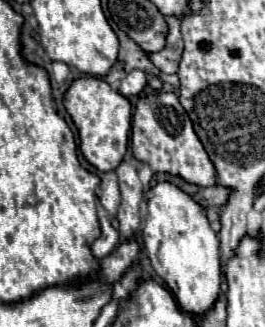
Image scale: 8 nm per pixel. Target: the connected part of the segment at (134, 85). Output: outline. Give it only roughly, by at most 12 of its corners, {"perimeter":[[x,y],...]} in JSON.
{"perimeter":[[134,69],[122,79],[124,97],[138,95],[146,87],[146,73]]}

